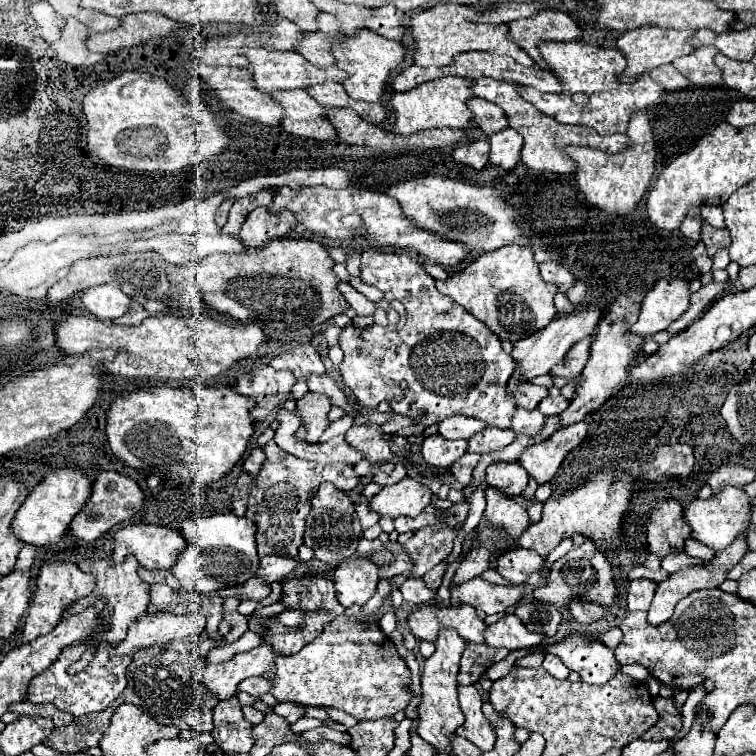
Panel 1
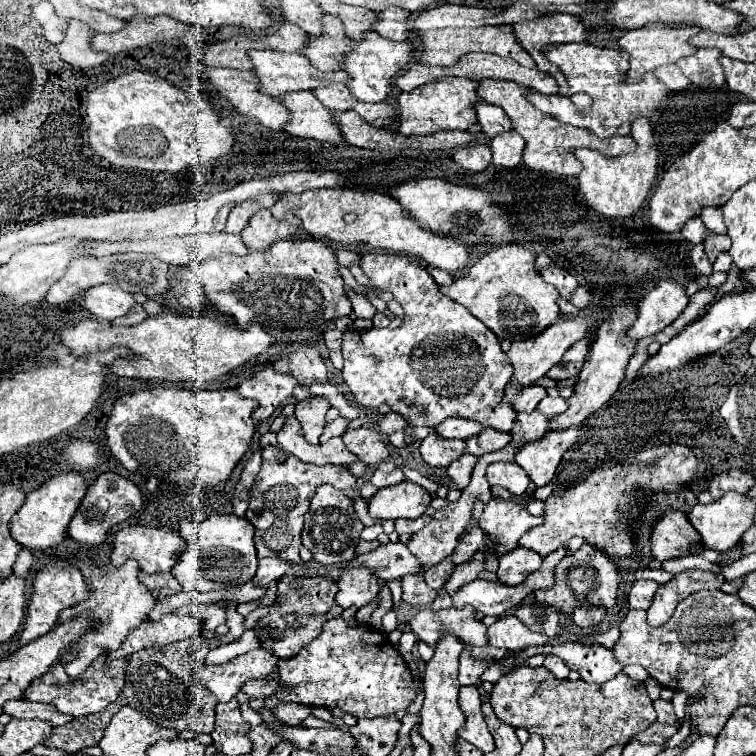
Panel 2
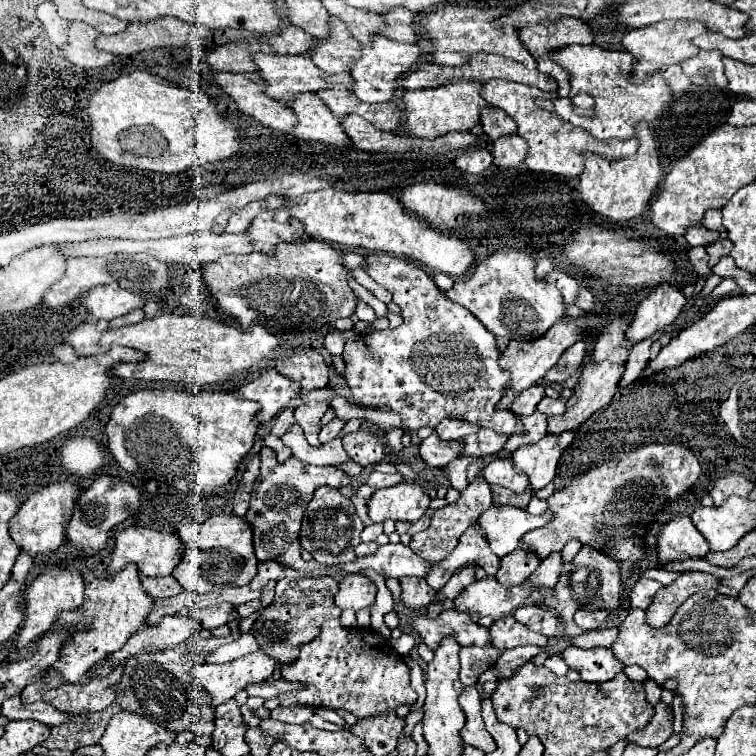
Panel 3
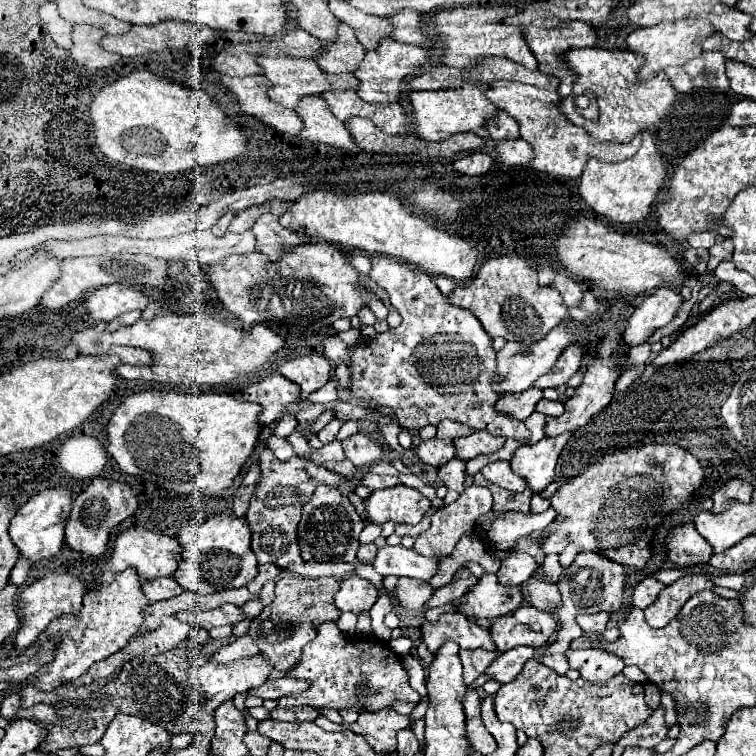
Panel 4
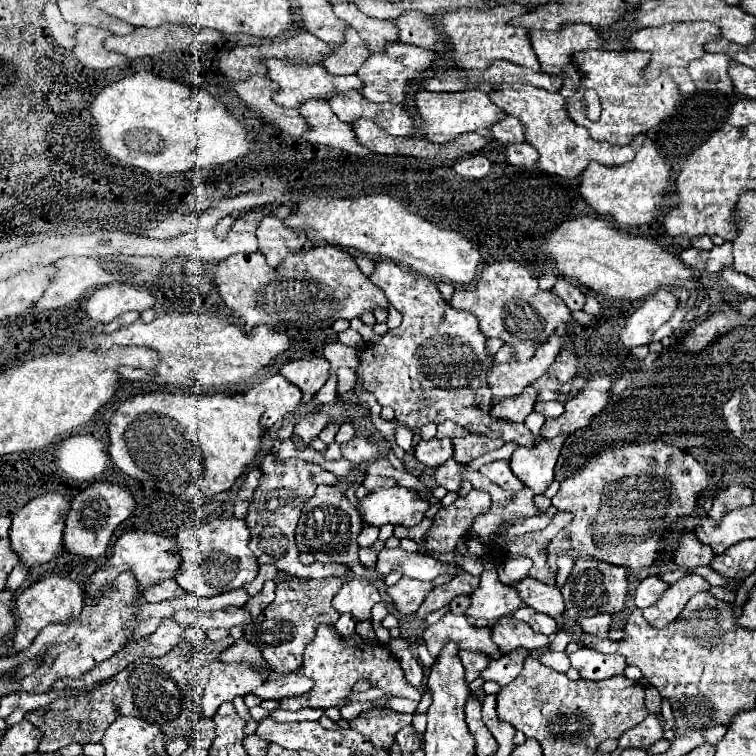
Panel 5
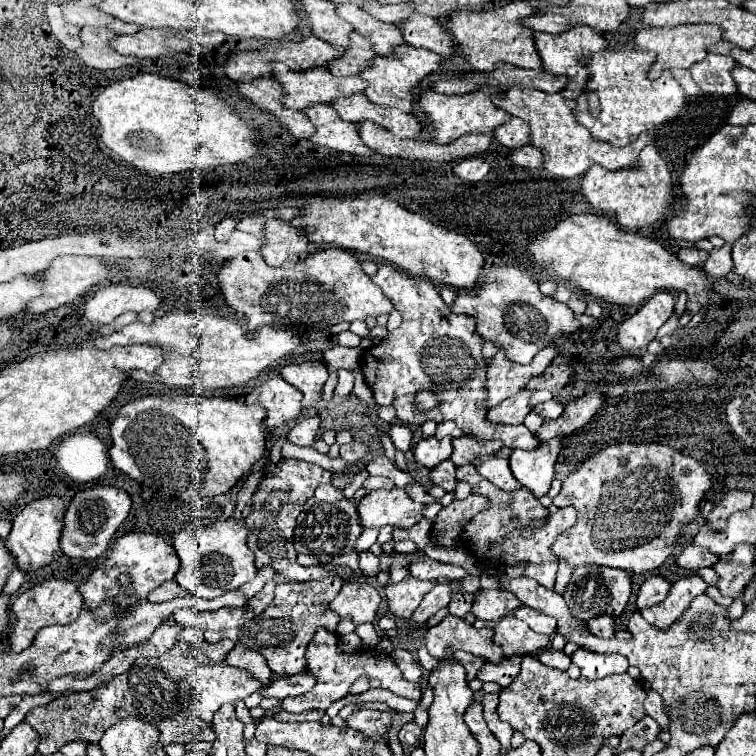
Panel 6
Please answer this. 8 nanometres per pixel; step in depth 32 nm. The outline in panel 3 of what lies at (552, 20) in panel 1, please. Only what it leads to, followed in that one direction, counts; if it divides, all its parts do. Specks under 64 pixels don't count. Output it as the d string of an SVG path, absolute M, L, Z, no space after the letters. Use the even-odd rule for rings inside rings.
M564 18L556 24L526 24L520 28L520 40L528 48L528 52L536 58L538 70L550 74L558 82L558 96L568 96L570 92L570 76L556 64L550 54L570 46L592 44L592 34L586 22L576 18Z

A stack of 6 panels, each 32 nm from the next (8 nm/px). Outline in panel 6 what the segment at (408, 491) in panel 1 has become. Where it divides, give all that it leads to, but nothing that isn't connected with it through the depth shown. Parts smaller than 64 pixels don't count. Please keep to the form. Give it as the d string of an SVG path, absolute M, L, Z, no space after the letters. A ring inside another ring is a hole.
M404 488L368 492L358 502L358 518L362 528L410 528L422 520L424 504L416 504Z

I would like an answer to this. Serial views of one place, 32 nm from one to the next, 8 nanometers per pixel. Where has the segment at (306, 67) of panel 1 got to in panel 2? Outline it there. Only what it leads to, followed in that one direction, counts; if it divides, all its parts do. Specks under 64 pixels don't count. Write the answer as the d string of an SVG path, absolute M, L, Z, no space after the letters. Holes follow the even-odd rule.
M252 50L252 52L248 52L248 56L252 58L254 72L262 84L262 92L272 96L272 98L278 98L278 96L288 94L288 92L298 92L298 90L314 90L314 88L328 86L334 82L342 82L342 84L348 82L346 72L320 72L316 66L312 66L312 62L308 62L308 58L304 54Z

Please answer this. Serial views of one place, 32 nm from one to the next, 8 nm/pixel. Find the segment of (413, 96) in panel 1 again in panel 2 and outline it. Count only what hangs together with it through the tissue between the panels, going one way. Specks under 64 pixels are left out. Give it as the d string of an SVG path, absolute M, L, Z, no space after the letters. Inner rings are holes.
M448 78L438 84L426 84L412 92L402 92L398 96L398 132L404 136L426 136L440 130L468 130L476 124L474 106L482 102L476 94L478 82L468 78Z

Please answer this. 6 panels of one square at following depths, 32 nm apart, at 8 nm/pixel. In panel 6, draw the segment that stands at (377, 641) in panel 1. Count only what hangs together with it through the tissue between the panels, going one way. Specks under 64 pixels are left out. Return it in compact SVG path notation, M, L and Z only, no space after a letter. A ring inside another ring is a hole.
M324 628L318 630L306 650L306 658L308 658L308 666L306 672L312 674L316 678L316 686L312 688L312 692L306 692L302 696L294 696L294 698L284 698L282 700L282 708L288 712L308 712L308 710L326 710L330 704L334 704L336 700L348 696L348 688L354 684L356 678L360 676L368 676L368 678L376 678L382 682L382 688L394 692L396 696L402 698L410 698L414 702L420 702L422 696L422 686L420 682L408 682L402 678L398 666L392 662L390 656L372 652L372 650L362 650L362 652L354 652L354 654L342 654L338 650L338 636L332 632L326 632Z

